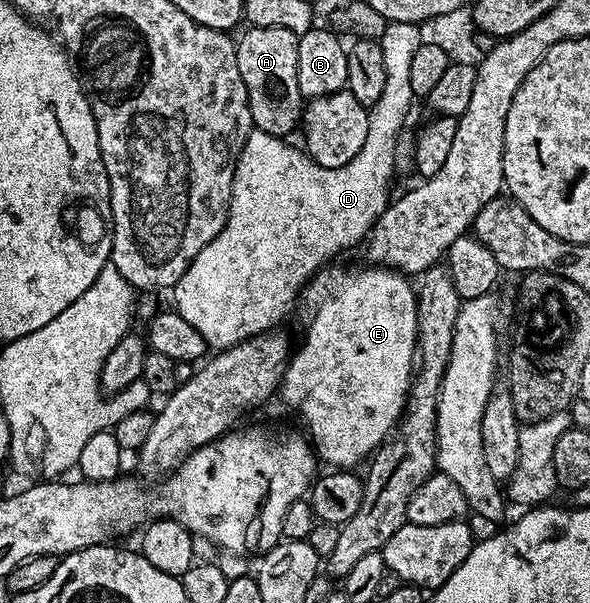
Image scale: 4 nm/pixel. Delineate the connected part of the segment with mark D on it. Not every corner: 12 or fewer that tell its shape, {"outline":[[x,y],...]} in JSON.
{"outline":[[387,23],[361,153],[252,129],[175,282],[208,348],[280,326],[392,198],[425,35]]}

